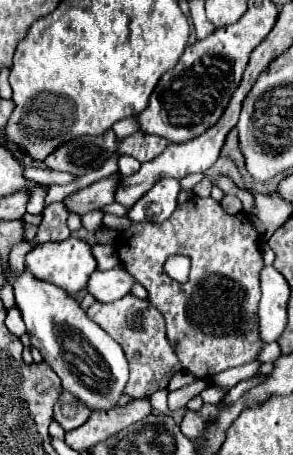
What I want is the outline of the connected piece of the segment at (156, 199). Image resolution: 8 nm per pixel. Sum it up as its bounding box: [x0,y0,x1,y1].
[128,177,180,223]

